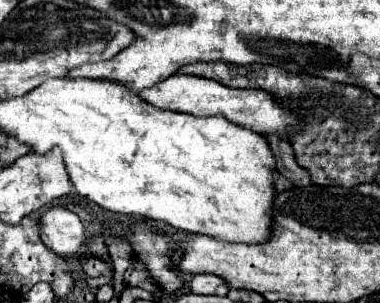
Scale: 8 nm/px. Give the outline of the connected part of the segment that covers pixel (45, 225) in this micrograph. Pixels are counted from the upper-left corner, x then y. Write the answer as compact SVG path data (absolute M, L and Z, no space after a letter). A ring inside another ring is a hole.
M63 206L47 210L41 218L41 240L59 256L81 258L87 248L87 236L79 216Z

